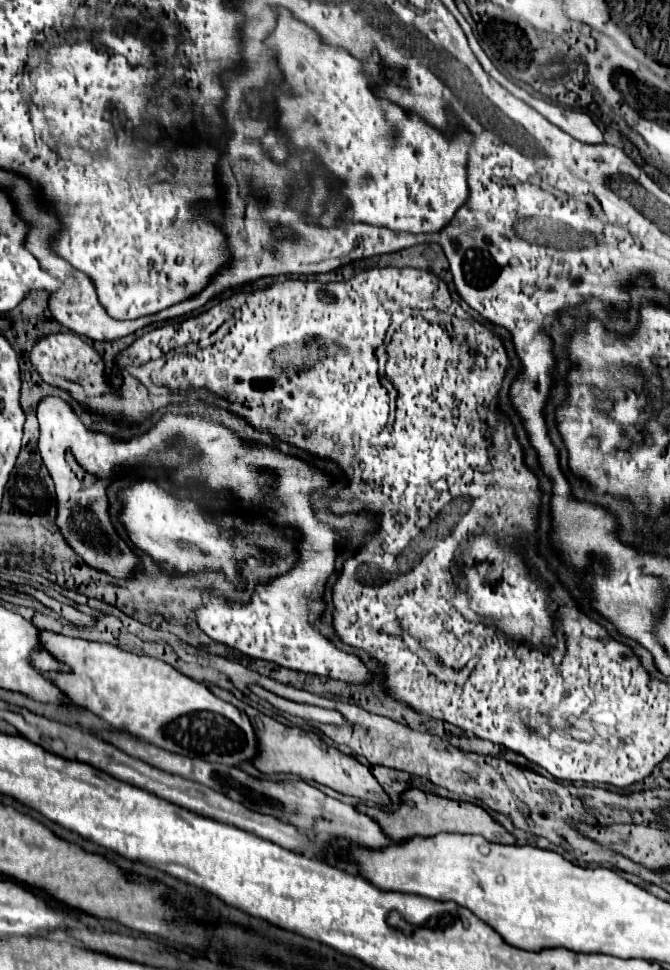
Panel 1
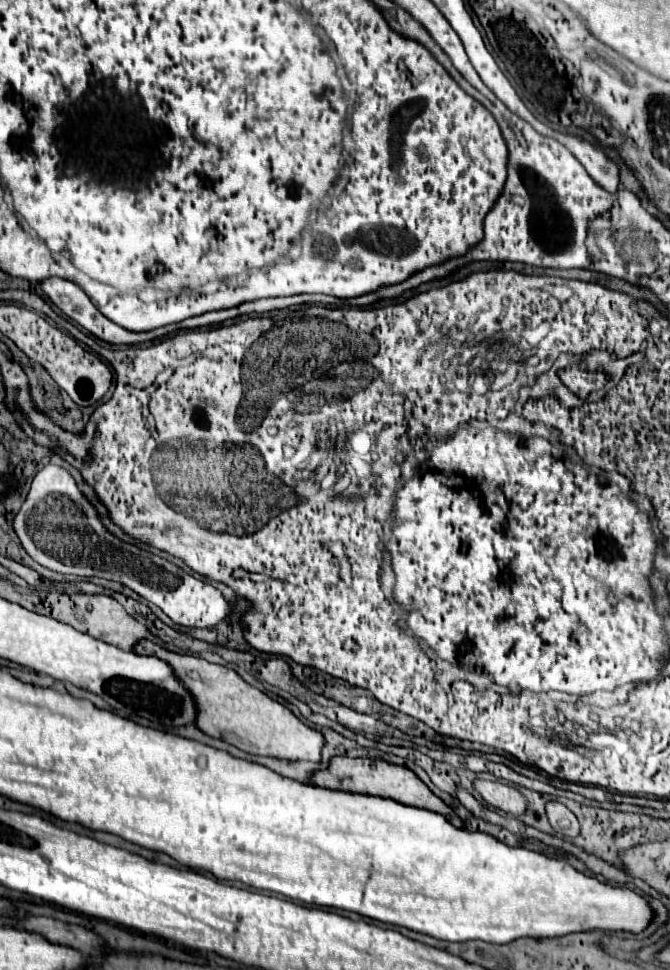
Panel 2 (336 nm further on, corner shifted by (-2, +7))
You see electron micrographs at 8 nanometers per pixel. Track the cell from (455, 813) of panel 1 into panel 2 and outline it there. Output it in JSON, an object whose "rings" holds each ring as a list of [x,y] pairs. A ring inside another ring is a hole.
{"rings":[[[334,757],[330,761],[330,767],[324,771],[316,771],[312,775],[312,783],[324,789],[332,791],[346,791],[346,793],[362,793],[362,795],[374,795],[374,797],[386,797],[394,799],[402,805],[412,805],[428,811],[442,813],[454,827],[464,827],[464,821],[440,799],[436,797],[422,781],[420,777],[402,765],[392,765],[382,759],[350,759],[350,757]]]}

